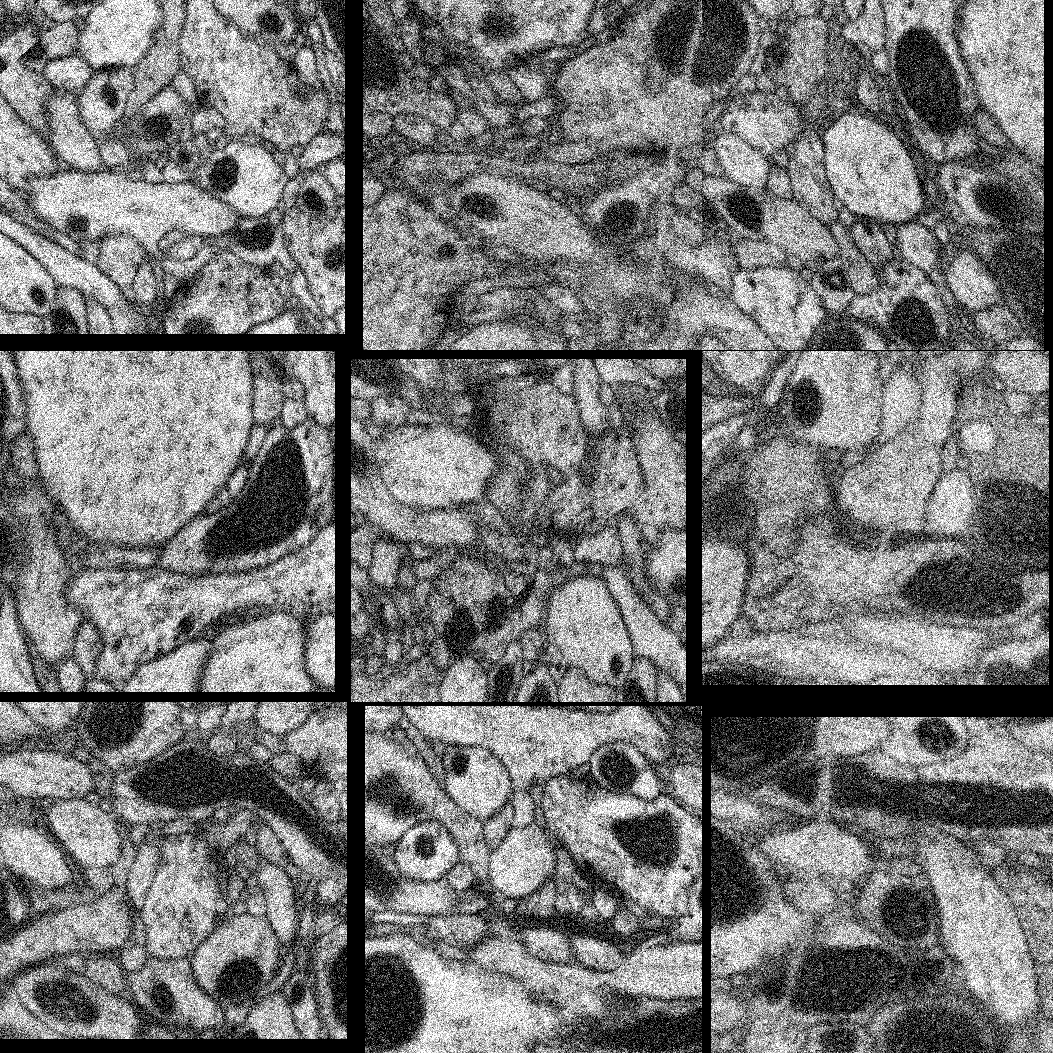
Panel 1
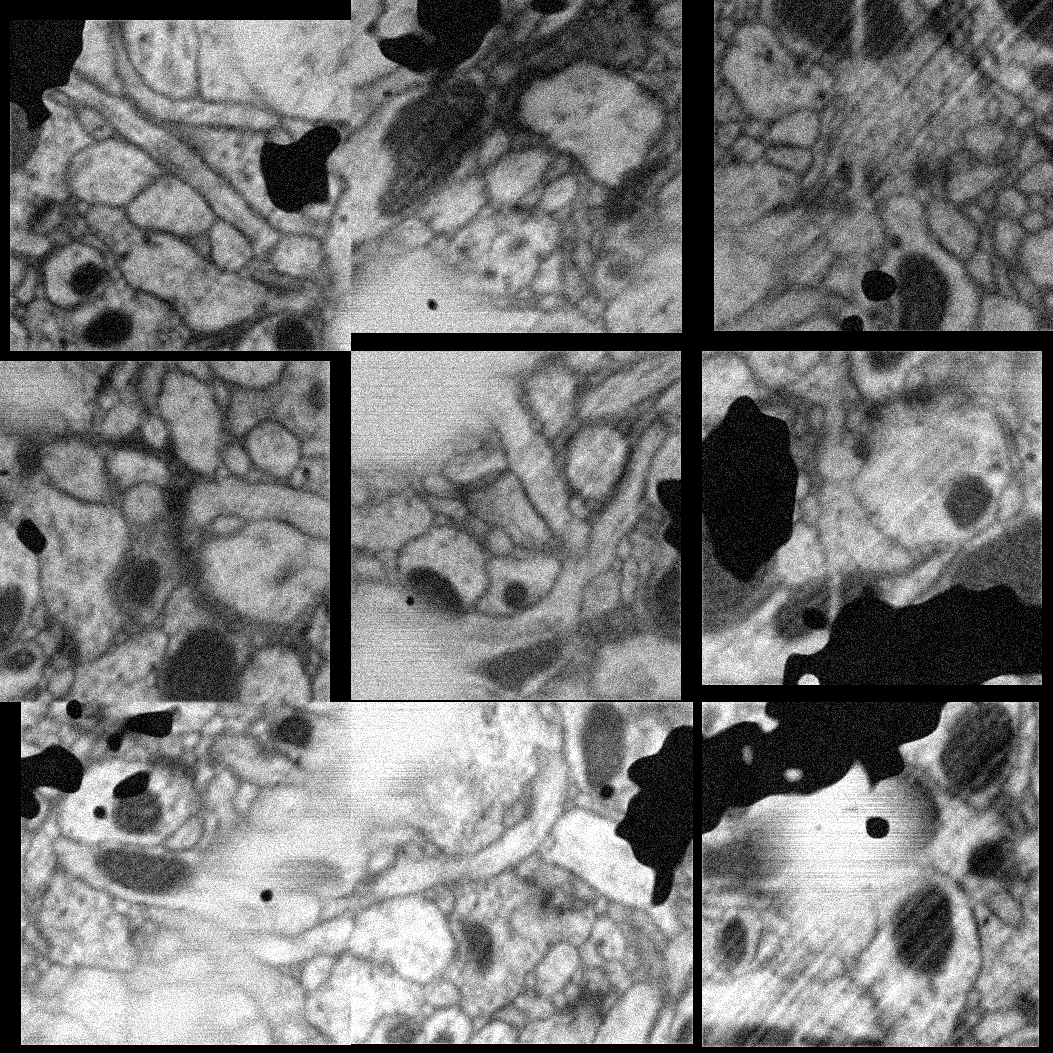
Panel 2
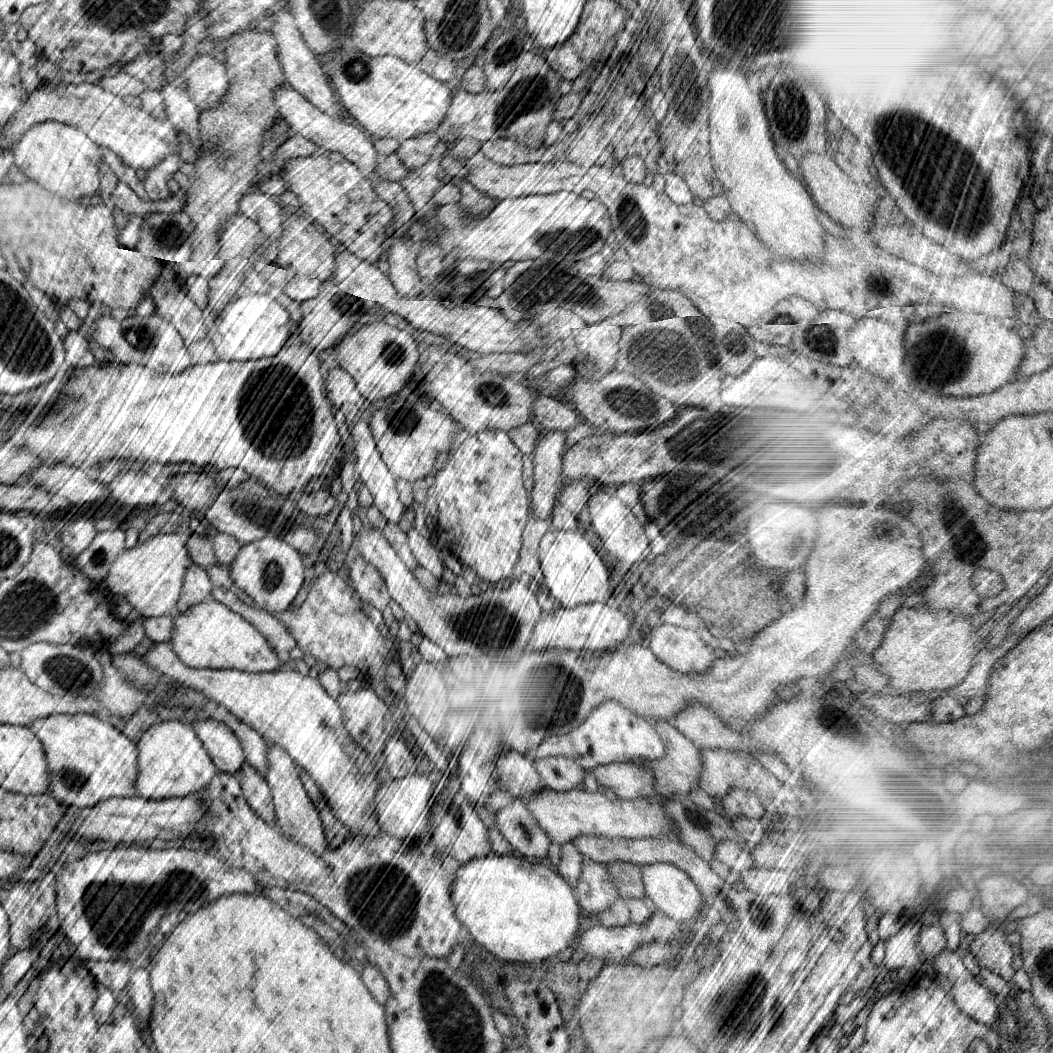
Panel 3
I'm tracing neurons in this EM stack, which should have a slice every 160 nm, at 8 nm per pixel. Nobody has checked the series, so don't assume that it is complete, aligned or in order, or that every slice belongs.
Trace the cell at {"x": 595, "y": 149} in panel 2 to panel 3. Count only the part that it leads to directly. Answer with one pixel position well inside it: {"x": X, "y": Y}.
{"x": 521, "y": 911}

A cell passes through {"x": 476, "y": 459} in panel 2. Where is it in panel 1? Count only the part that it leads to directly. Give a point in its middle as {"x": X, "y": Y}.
{"x": 281, "y": 906}

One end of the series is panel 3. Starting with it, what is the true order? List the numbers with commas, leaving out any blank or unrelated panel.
3, 1, 2

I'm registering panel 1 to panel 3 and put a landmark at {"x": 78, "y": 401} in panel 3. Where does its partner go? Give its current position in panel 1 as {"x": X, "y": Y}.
{"x": 672, "y": 1030}

